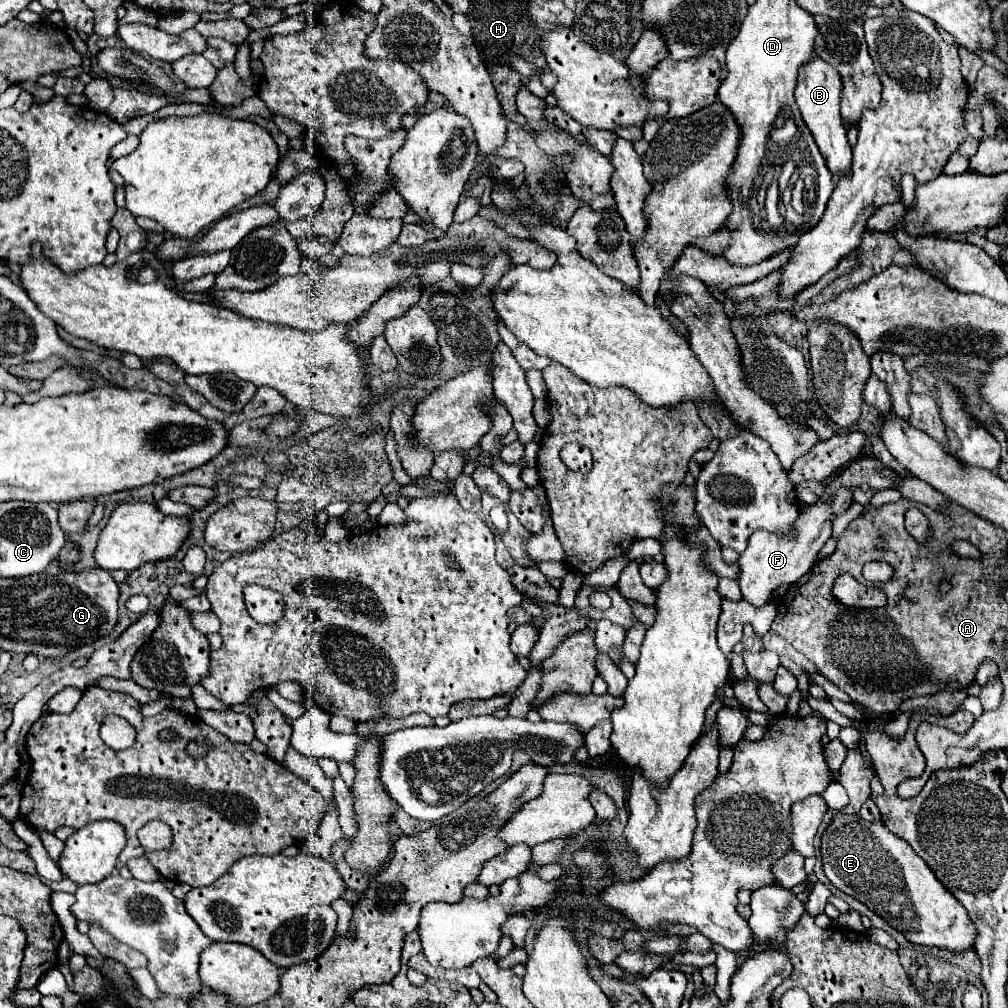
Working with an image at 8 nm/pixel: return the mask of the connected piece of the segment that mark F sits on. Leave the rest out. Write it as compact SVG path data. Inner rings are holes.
M836 494L834 498L822 498L822 502L808 506L800 518L796 520L796 538L776 538L774 534L768 534L764 530L758 530L750 536L746 550L738 558L738 586L742 590L742 596L752 606L764 606L772 600L774 588L780 584L794 584L798 582L818 560L820 548L826 544L826 540L832 534L832 518L836 514L842 514L850 508L852 498L848 494Z

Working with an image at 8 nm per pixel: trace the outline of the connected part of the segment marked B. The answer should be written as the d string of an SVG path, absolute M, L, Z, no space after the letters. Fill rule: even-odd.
M812 58L806 64L802 64L796 86L796 104L828 168L832 170L832 174L838 176L850 170L850 158L852 158L852 148L846 140L846 128L840 118L840 96L842 96L842 78L828 62L824 62L822 58Z

